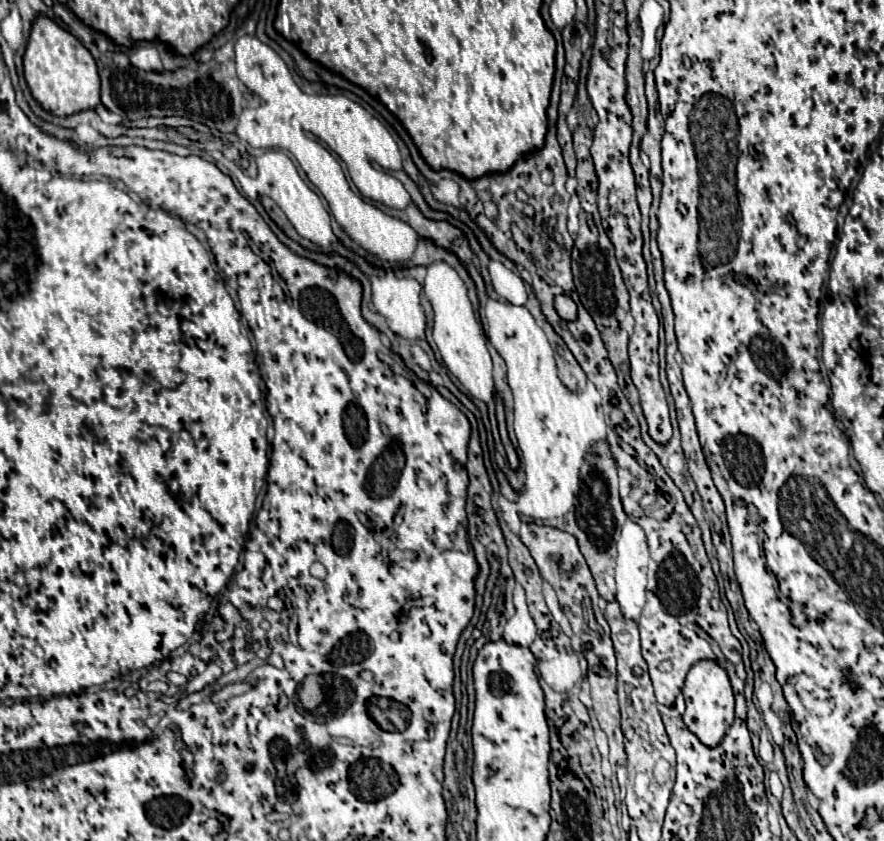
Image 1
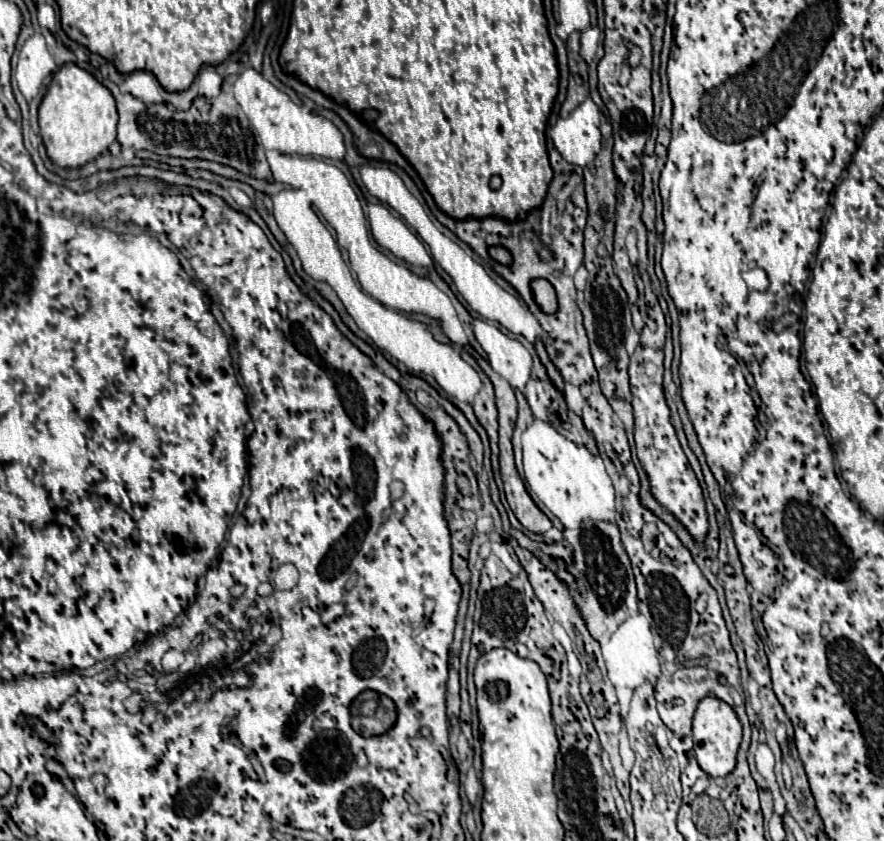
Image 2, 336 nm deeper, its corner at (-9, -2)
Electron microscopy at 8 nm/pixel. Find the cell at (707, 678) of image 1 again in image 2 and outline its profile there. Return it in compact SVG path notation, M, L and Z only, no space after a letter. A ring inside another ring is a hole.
M704 697L694 715L692 739L694 739L696 761L698 761L700 769L704 773L708 773L708 777L712 777L712 779L726 777L728 773L734 771L738 745L742 741L742 725L740 725L734 709L730 709L730 705L726 705L724 701L718 701L716 697Z

